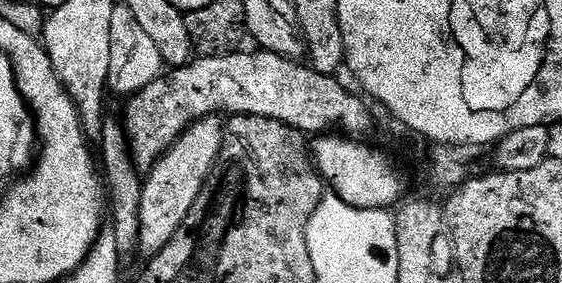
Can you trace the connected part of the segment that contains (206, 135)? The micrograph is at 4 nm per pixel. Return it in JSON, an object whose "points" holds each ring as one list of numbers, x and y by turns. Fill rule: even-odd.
{"points":[[217,116,200,118,192,126,186,128,180,140,172,148,161,155,159,161,148,171,141,189,141,228,139,243,145,256,158,254,179,232,179,228,187,220,195,200,206,193,205,181,214,177,219,166,221,149,225,146,226,127]]}

